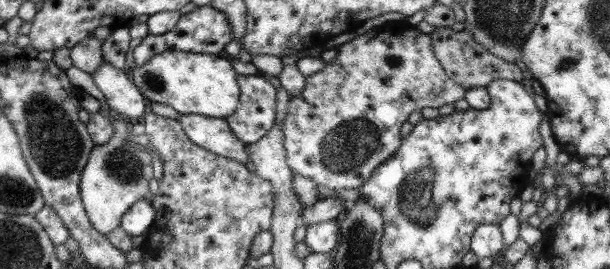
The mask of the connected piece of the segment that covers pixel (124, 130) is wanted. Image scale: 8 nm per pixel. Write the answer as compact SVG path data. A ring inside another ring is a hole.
M123 118L111 120L111 125L112 136L92 147L79 178L79 195L86 216L103 236L119 227L126 210L148 192L148 181L152 178L152 151L140 143L138 128L129 127Z

